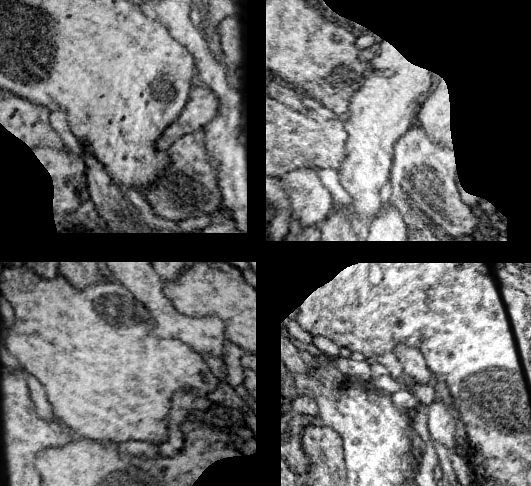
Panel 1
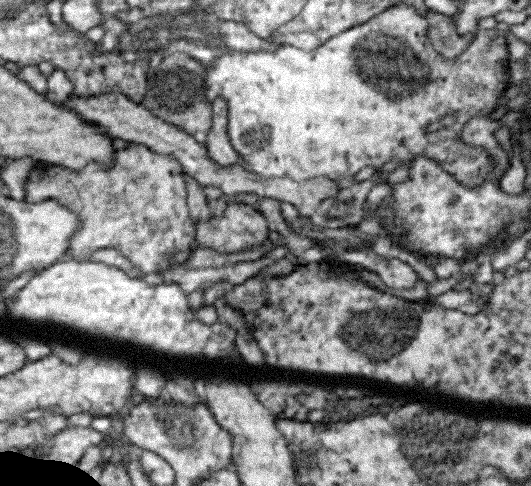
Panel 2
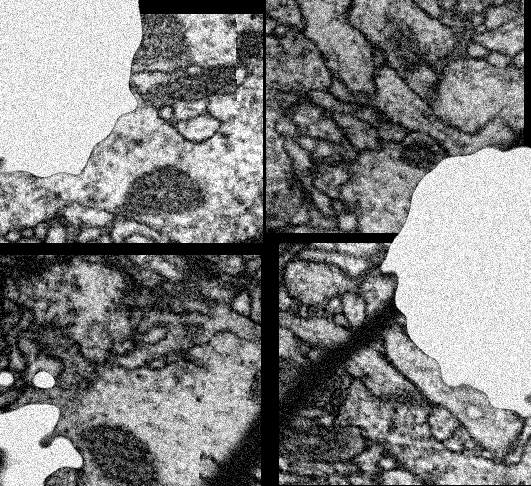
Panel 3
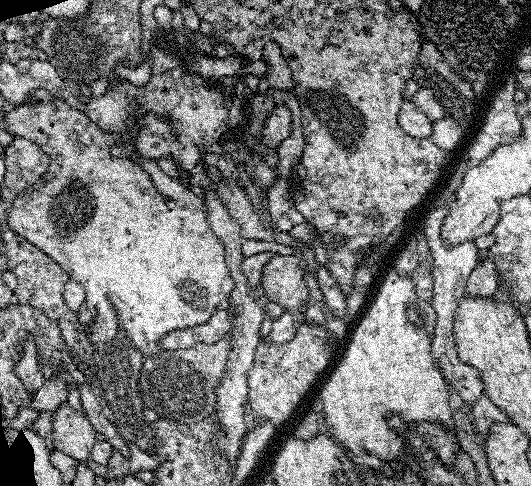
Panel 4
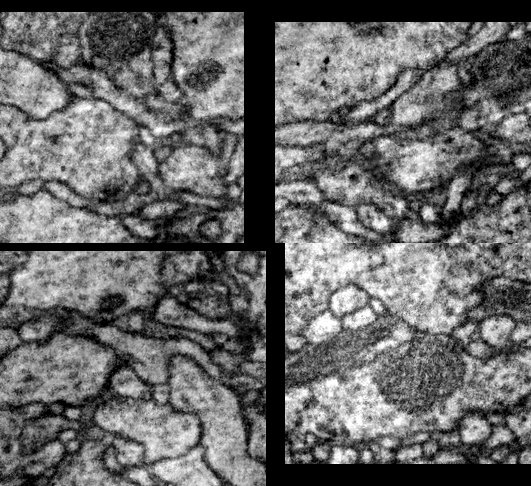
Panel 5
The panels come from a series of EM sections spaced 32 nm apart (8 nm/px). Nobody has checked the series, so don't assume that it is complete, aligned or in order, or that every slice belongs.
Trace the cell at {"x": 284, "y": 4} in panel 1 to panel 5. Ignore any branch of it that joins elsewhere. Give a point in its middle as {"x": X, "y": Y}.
{"x": 427, "y": 386}

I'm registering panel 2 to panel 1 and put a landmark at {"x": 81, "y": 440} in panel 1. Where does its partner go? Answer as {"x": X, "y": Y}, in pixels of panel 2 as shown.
{"x": 65, "y": 257}

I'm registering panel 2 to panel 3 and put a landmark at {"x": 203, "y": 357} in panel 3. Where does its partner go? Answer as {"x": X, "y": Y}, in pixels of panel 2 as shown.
{"x": 326, "y": 187}

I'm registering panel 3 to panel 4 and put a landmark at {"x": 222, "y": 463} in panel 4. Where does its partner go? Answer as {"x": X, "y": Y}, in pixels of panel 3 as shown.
{"x": 400, "y": 393}

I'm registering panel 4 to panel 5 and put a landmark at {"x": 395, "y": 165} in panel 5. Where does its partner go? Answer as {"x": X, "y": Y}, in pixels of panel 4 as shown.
{"x": 207, "y": 136}

